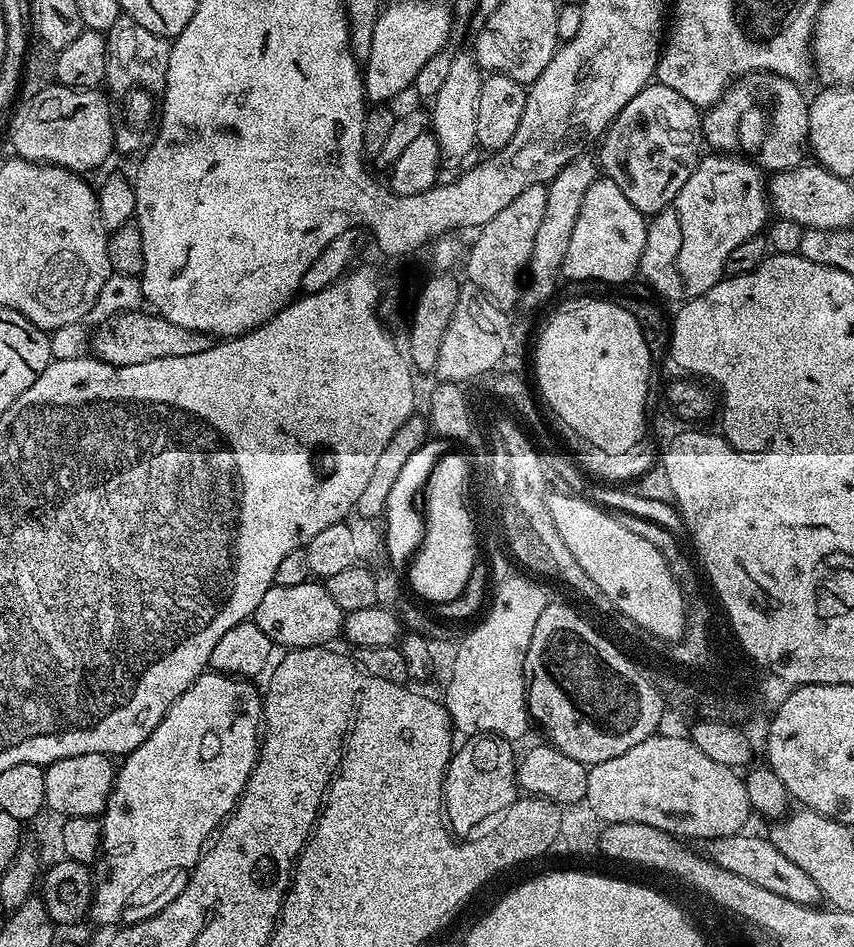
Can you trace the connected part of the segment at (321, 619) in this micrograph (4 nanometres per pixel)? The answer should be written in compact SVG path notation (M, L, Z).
M309 582L302 586L278 586L273 584L271 588L266 590L266 594L262 594L262 602L258 602L254 613L254 623L258 626L258 630L262 630L262 634L266 634L266 638L272 640L273 645L279 646L281 649L291 650L294 648L322 648L331 645L335 636L341 635L344 626L345 613L341 612L338 602L334 602L334 598L330 598L327 587L320 582Z

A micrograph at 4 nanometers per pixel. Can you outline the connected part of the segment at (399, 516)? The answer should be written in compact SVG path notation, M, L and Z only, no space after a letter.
M429 438L424 441L410 459L402 465L398 479L394 481L394 487L390 490L390 498L386 498L386 510L382 517L384 524L384 548L388 551L388 560L394 567L400 570L407 569L412 563L413 556L420 549L424 540L424 514L422 511L422 493L428 484L432 468L450 450L447 439Z

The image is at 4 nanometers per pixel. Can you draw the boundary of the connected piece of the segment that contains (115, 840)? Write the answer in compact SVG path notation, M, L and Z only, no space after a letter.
M205 671L203 676L197 678L197 680L174 701L170 706L170 710L162 718L162 722L158 722L154 734L150 734L150 738L146 738L146 742L142 742L142 746L138 746L134 751L123 757L121 764L124 765L119 765L119 767L116 768L116 781L112 783L112 793L108 799L108 805L102 813L102 842L100 843L102 855L99 857L98 867L94 872L94 895L90 909L91 919L96 919L100 924L112 924L123 914L124 907L128 904L128 899L130 899L147 880L152 880L155 876L162 875L163 872L172 872L175 868L185 868L185 870L195 868L202 853L205 851L206 845L213 839L214 833L223 825L229 815L235 812L236 803L244 793L246 782L250 778L250 774L256 765L256 758L260 755L264 706L262 703L261 689L259 687L256 689L252 684L255 683L248 678L223 676L221 672Z

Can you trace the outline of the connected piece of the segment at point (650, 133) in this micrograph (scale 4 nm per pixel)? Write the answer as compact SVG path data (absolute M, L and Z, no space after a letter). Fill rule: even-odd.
M649 82L613 118L599 144L598 164L603 175L613 180L639 212L655 214L673 200L682 186L686 186L686 178L694 174L702 158L702 112L686 102L678 90Z

